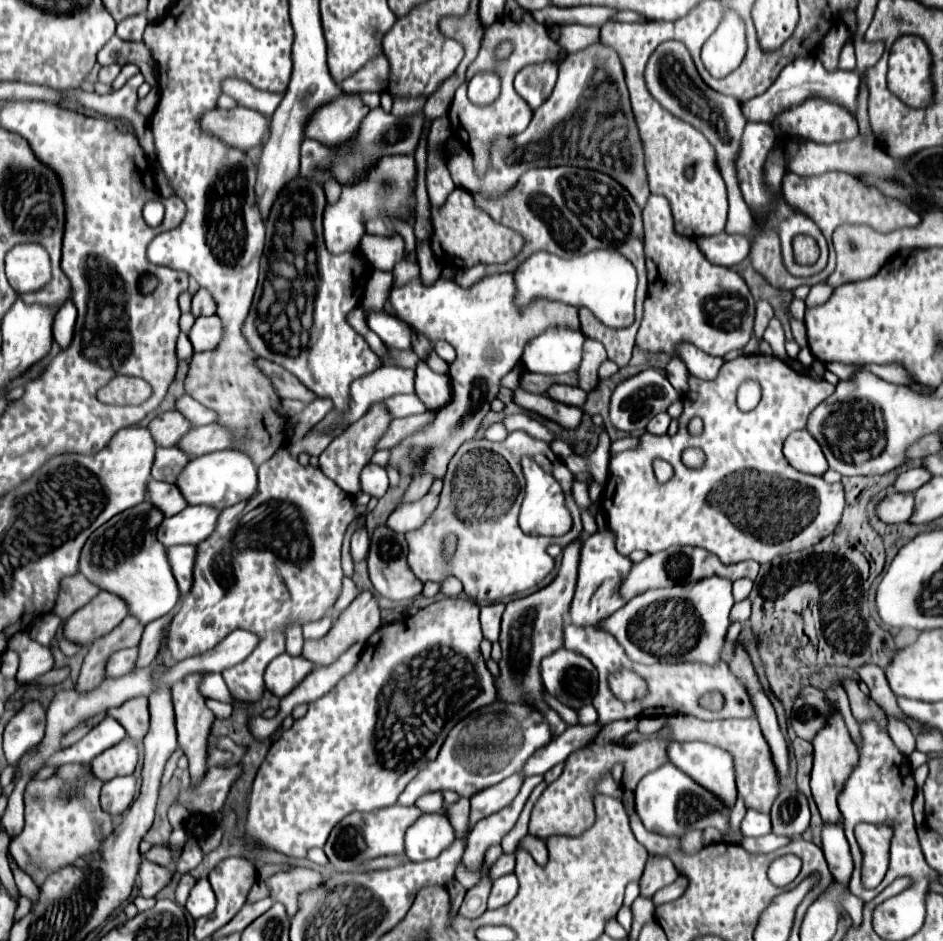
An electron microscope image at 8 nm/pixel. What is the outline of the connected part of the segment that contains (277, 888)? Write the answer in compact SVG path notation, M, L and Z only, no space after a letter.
M294 868L290 872L272 874L264 880L264 884L268 886L270 898L276 902L282 902L288 914L296 912L300 890L308 890L312 886L318 886L320 882L324 882L324 876L308 868Z

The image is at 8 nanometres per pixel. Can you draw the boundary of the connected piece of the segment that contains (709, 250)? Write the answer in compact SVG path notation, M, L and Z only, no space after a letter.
M720 232L716 236L698 238L696 242L702 254L712 264L720 264L720 266L734 266L742 262L750 252L750 240L748 236L742 236L742 234Z

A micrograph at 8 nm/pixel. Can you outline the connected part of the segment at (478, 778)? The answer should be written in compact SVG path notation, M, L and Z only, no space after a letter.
M496 700L482 706L452 728L440 748L438 758L428 762L424 770L420 770L420 774L406 786L398 798L398 804L412 806L418 796L434 790L454 790L456 794L470 798L476 792L502 782L510 774L520 772L526 760L538 748L548 744L552 736L554 734L542 712L528 704L508 704Z

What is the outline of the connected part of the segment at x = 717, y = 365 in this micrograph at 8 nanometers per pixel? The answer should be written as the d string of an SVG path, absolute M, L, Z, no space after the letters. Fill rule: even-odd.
M680 342L674 352L686 364L688 372L702 380L714 380L724 363L721 357L710 356L700 348L694 348L690 342Z

